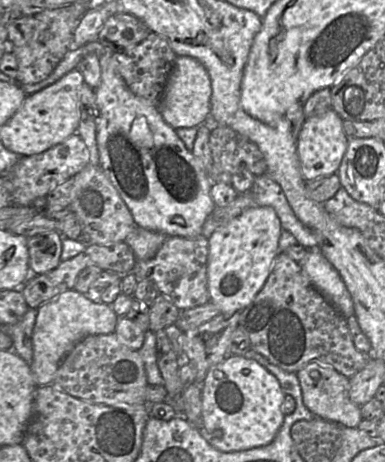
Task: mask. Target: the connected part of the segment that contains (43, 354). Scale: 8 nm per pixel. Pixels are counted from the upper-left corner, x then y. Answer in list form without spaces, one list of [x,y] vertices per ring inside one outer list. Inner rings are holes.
[[[75,289],[53,297],[37,310],[32,337],[33,360],[30,367],[38,387],[53,384],[62,360],[77,342],[91,335],[114,333],[118,321],[112,305],[96,303]]]

